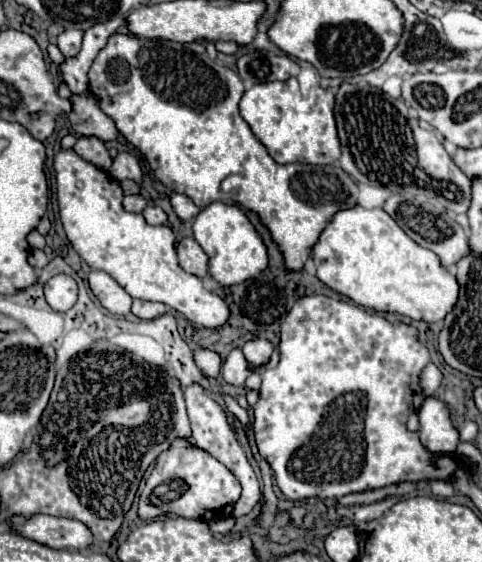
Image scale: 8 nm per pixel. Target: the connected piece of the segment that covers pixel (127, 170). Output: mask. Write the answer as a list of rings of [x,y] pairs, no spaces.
[[[120,152],[116,158],[114,158],[114,162],[112,162],[112,166],[110,166],[110,174],[118,180],[118,182],[122,182],[122,180],[134,180],[136,184],[140,184],[142,186],[142,170],[140,170],[140,164],[138,164],[138,160],[132,156],[132,154],[128,154],[128,152]]]

